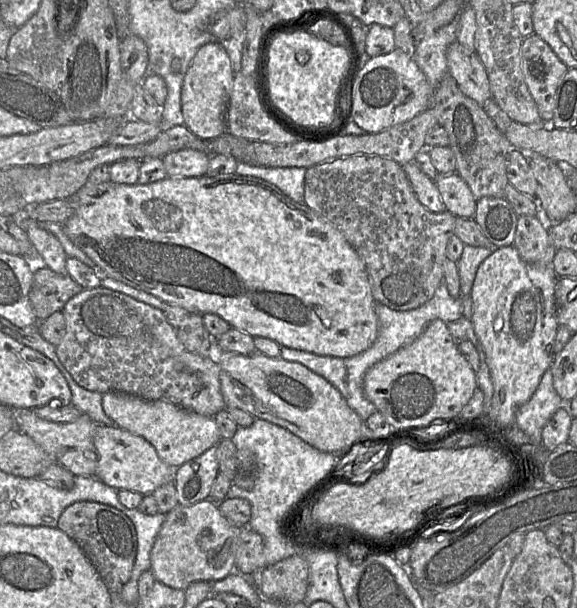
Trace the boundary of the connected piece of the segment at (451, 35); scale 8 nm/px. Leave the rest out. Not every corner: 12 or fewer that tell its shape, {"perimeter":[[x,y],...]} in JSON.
{"perimeter":[[457,16],[416,44],[413,60],[433,89],[447,75]]}

